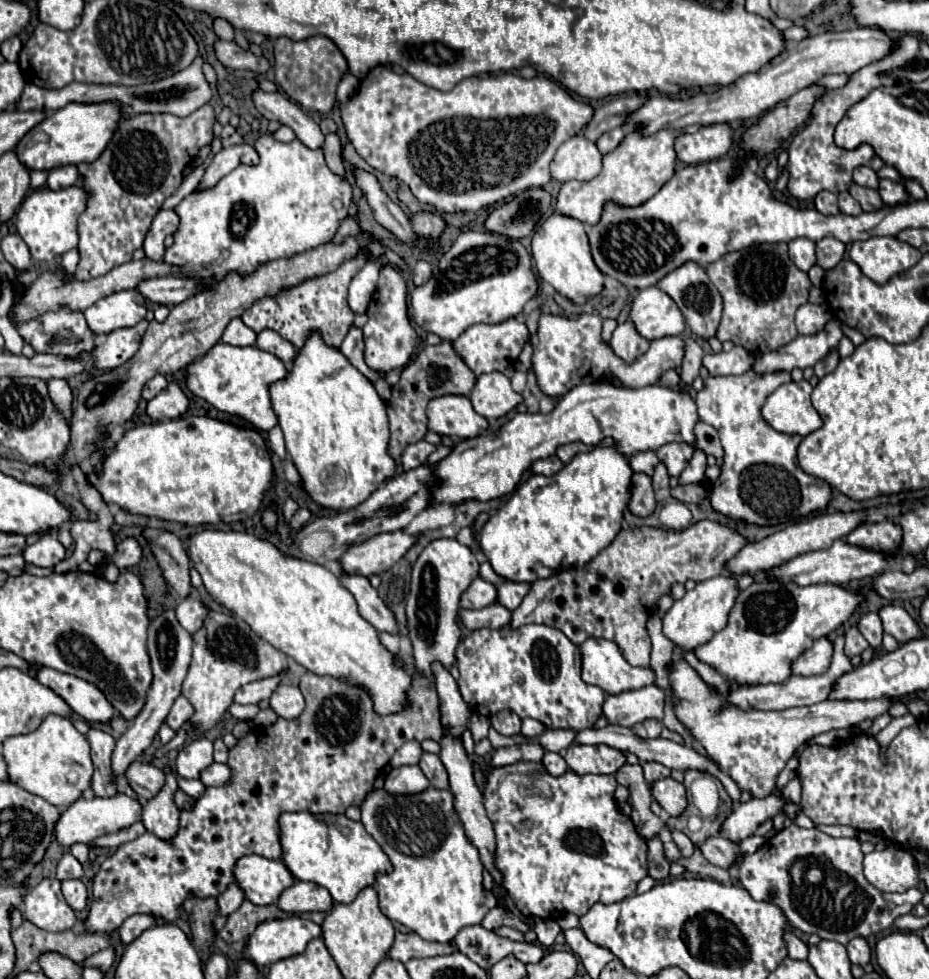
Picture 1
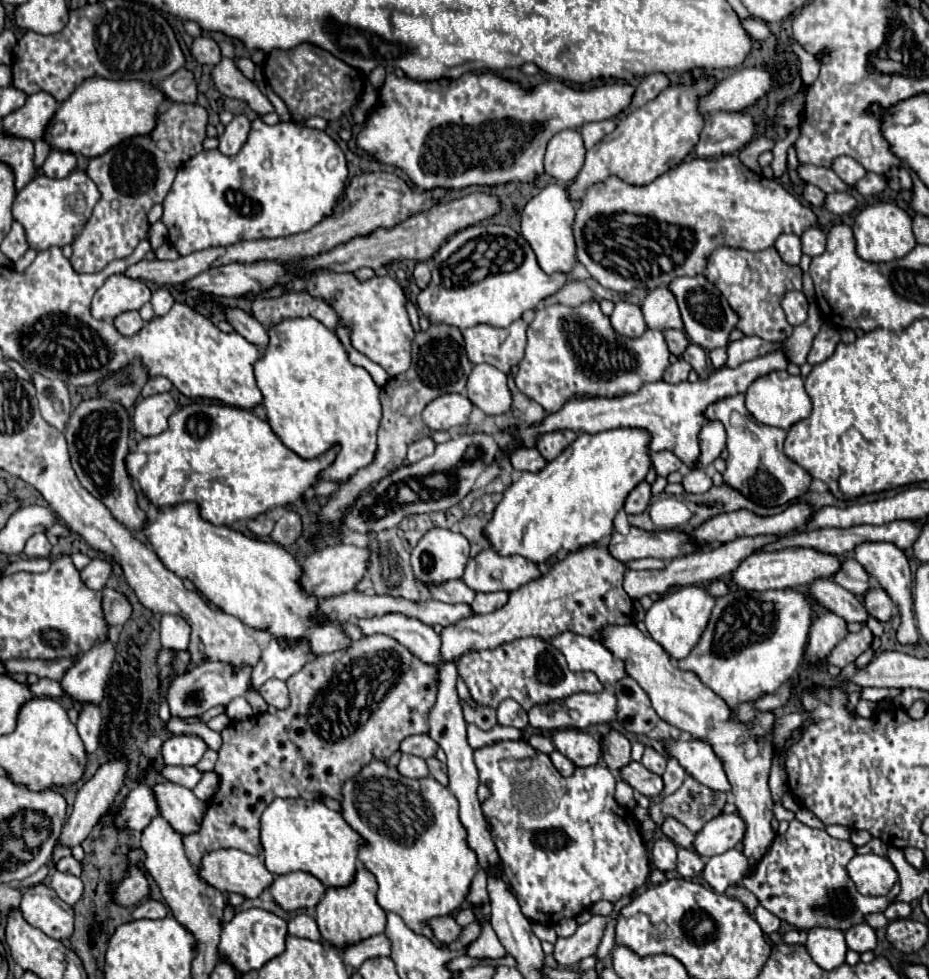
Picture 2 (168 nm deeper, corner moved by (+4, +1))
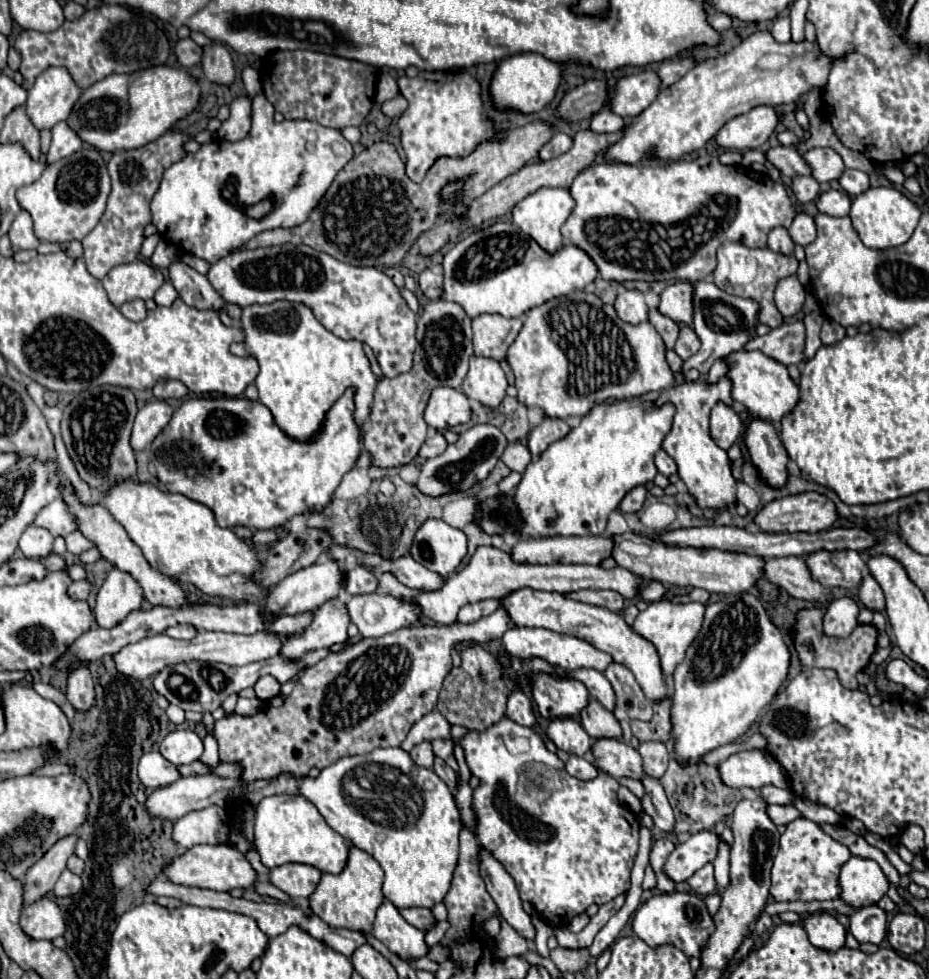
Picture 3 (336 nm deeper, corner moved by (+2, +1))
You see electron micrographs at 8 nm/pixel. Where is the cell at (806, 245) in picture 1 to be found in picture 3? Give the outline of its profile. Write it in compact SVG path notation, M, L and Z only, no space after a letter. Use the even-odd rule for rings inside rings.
M777 227L769 233L769 243L767 247L775 253L783 253L783 255L793 255L793 249L795 249L795 243L789 235L789 231L785 227Z

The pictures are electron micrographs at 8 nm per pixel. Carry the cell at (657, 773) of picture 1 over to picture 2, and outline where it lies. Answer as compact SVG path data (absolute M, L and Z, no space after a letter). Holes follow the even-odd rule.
M645 747L645 753L643 753L641 763L643 763L649 771L653 771L653 773L657 773L657 775L663 775L667 761L665 761L665 757L663 757L661 753L657 753L653 747Z

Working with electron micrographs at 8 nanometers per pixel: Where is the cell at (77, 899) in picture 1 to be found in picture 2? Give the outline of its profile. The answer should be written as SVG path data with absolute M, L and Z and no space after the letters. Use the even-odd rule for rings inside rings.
M55 871L51 875L51 887L67 905L75 905L83 893L83 881L75 875L61 873L61 871Z

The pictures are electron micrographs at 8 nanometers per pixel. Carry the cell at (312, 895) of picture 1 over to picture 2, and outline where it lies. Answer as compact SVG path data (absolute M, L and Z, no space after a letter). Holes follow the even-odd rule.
M293 871L277 875L269 885L273 899L287 911L299 911L305 907L315 907L325 893L325 885L305 871Z

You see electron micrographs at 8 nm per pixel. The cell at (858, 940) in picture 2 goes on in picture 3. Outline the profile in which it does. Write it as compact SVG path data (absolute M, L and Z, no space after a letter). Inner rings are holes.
M877 905L863 907L851 915L849 931L859 943L879 945L887 933L887 915Z

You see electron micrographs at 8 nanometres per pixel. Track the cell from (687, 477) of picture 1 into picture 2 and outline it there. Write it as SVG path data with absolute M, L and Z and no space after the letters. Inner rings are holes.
M707 421L699 431L699 443L701 443L701 467L707 467L711 461L715 461L721 451L725 449L725 427L721 421Z

